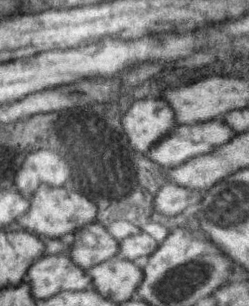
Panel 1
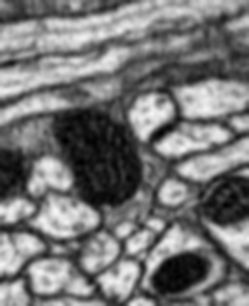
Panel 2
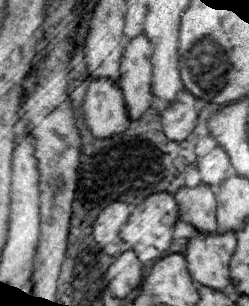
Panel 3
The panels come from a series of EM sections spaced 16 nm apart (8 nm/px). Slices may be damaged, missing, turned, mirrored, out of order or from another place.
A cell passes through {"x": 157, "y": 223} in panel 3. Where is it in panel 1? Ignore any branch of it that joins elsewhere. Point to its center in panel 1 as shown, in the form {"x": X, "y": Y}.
{"x": 53, "y": 213}

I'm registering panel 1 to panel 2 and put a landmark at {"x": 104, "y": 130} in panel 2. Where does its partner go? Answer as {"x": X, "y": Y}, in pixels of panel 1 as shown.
{"x": 100, "y": 132}

